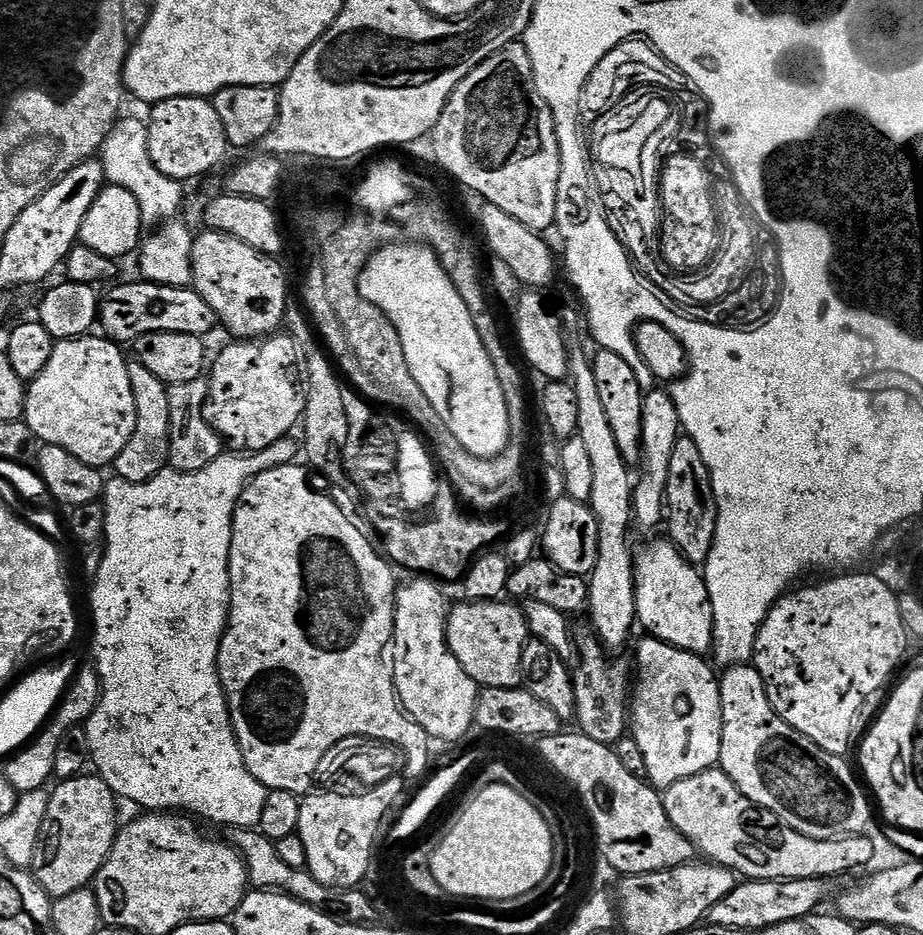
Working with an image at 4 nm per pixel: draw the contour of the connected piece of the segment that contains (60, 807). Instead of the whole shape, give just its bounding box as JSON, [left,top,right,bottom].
[33,774,118,900]

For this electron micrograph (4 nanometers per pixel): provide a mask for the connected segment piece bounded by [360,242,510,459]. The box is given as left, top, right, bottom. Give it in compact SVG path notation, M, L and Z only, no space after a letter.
M395 242L373 251L360 272L360 293L366 302L378 306L378 310L390 318L398 338L402 338L406 366L410 366L414 382L418 382L422 394L426 394L437 411L443 431L449 432L463 451L480 459L493 459L503 454L510 437L507 402L494 364L490 362L490 354L486 354L486 346L482 346L482 338L478 338L478 326L474 326L474 318L470 318L470 310L466 310L466 302L462 302L462 294L458 294L439 258L423 243L408 243Z

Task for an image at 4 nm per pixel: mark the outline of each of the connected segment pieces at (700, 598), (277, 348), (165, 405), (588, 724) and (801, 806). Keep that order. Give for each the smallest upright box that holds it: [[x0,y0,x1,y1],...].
[[634,539,714,654],[204,334,306,454],[114,358,170,484],[572,638,630,746],[718,664,873,840]]

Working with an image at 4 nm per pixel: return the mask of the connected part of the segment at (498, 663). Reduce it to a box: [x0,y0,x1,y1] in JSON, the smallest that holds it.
[444,600,530,688]

